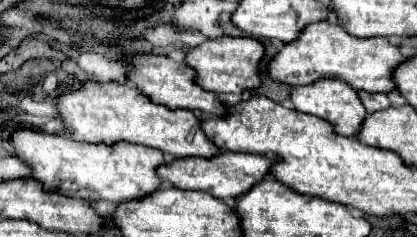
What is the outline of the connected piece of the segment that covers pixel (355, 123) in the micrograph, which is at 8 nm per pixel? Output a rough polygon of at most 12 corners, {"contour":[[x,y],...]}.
{"contour":[[341,79],[295,87],[291,101],[355,137],[367,115]]}

